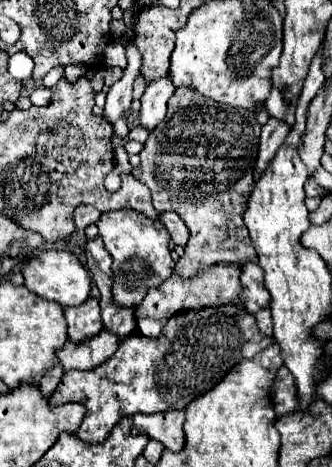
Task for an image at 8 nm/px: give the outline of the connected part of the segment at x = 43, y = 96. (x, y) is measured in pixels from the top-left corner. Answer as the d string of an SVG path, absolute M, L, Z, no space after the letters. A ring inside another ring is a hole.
M38 87L38 89L30 95L30 101L32 101L32 105L46 107L46 105L50 103L50 89L46 89L46 87Z

